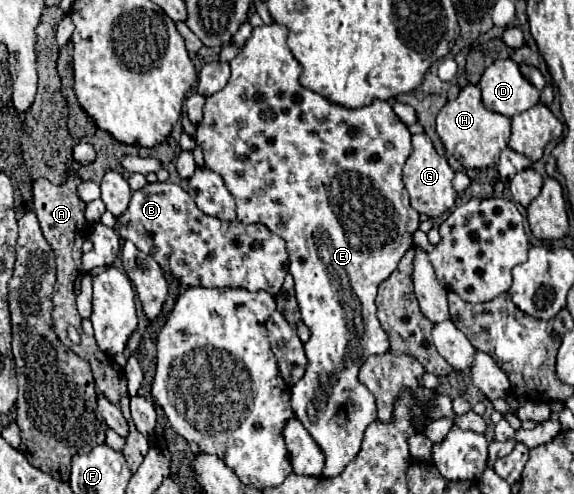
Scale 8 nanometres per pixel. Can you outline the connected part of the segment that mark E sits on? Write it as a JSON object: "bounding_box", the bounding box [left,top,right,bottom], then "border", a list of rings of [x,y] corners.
{"bounding_box":[195,24,419,478],"border":[[[269,24],[269,26],[259,26],[253,30],[253,36],[249,42],[239,50],[239,54],[231,60],[231,78],[227,86],[213,96],[205,100],[203,106],[203,120],[197,124],[197,134],[195,142],[201,146],[203,156],[205,156],[205,166],[213,172],[217,172],[227,190],[233,194],[235,204],[237,204],[237,220],[243,224],[265,224],[273,234],[279,234],[287,242],[287,254],[289,254],[289,272],[295,280],[295,298],[297,306],[301,310],[301,318],[305,326],[311,332],[309,342],[305,344],[305,354],[307,354],[307,370],[305,376],[291,386],[291,406],[295,410],[295,416],[301,420],[301,424],[307,428],[307,432],[313,436],[317,446],[325,454],[325,466],[323,466],[323,476],[325,478],[335,478],[343,472],[343,468],[359,454],[361,442],[363,442],[363,432],[367,424],[377,420],[377,406],[373,394],[357,380],[359,368],[363,360],[371,354],[385,354],[389,352],[389,338],[385,330],[381,328],[377,316],[375,316],[375,296],[377,296],[377,286],[389,278],[389,274],[397,268],[403,252],[411,248],[413,242],[413,232],[419,228],[419,214],[411,208],[409,204],[409,194],[405,190],[403,178],[401,178],[401,168],[405,160],[409,158],[413,144],[411,144],[411,132],[407,126],[399,120],[399,116],[393,112],[391,104],[385,100],[375,100],[371,106],[365,108],[345,108],[341,104],[335,104],[327,98],[323,98],[317,92],[311,92],[299,84],[299,74],[301,74],[301,64],[293,58],[291,50],[287,48],[287,28],[281,24]]]}

